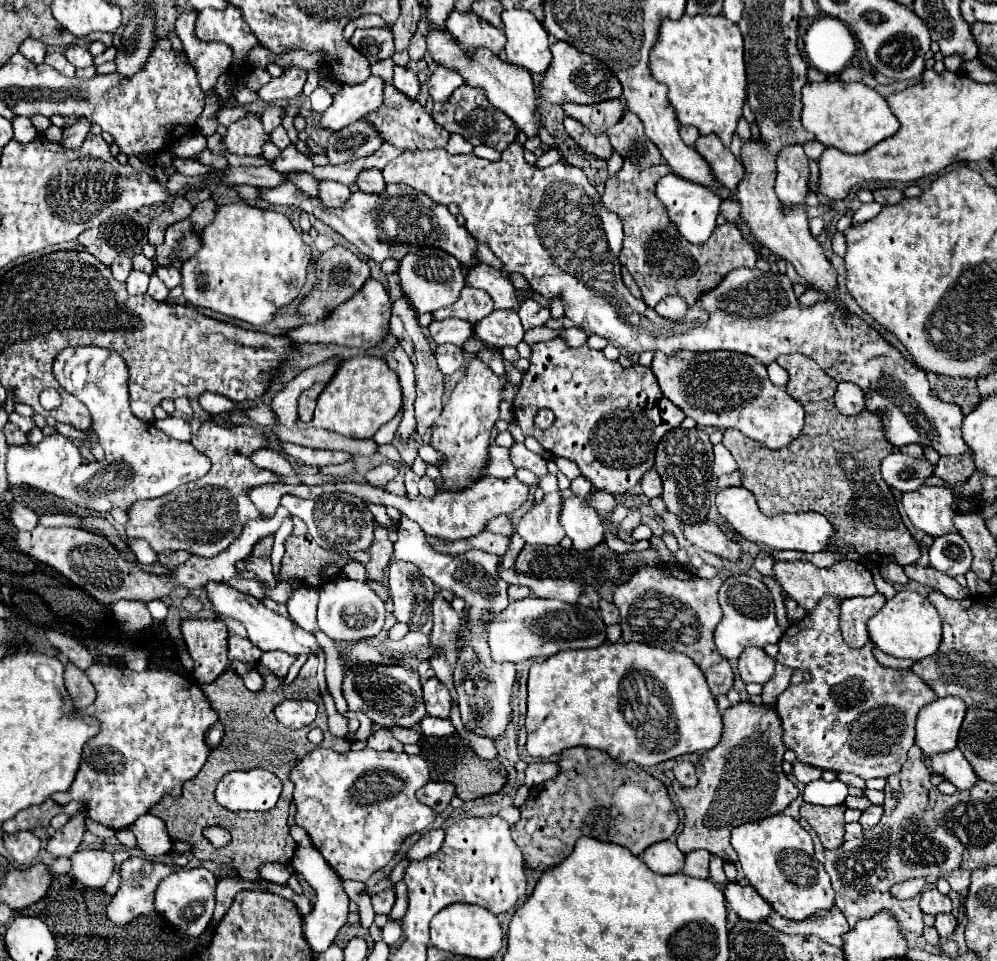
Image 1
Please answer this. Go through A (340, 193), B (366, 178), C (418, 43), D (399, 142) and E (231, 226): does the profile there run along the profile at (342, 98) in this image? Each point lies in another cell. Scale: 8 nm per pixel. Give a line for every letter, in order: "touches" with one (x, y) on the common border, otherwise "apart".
A: apart
B: apart
C: apart
D: touches (379, 105)
E: apart

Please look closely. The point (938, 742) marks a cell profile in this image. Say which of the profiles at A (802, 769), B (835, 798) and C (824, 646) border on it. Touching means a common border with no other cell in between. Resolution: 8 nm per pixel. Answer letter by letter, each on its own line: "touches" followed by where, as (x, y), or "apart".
A: apart
B: apart
C: touches (918, 714)

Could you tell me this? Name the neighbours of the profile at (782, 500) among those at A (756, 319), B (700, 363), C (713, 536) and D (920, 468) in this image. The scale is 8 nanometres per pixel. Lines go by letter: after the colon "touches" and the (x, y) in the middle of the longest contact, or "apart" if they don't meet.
A: touches (813, 360)
B: touches (785, 445)
C: apart
D: touches (882, 476)

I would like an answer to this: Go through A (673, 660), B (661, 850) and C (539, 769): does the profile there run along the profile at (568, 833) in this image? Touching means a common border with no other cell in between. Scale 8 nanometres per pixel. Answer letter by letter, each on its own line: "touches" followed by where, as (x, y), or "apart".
A: touches (607, 752)
B: touches (652, 844)
C: touches (550, 778)

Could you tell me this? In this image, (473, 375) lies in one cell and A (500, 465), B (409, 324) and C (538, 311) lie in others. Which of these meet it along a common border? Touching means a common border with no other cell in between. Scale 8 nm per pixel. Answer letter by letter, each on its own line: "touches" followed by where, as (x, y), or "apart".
A: touches (489, 459)
B: touches (437, 419)
C: apart

